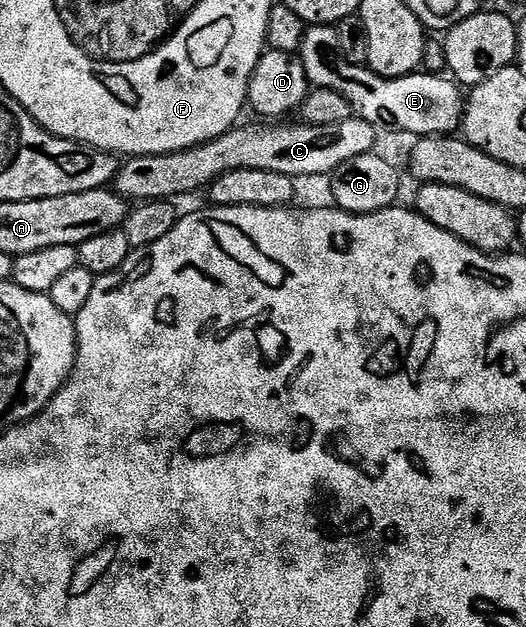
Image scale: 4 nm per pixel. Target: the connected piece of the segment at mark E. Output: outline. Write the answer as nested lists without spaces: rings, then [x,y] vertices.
[[[331,26],[305,29],[298,57],[304,61],[306,76],[313,87],[346,96],[353,115],[369,122],[378,132],[410,132],[421,138],[448,136],[461,129],[466,98],[461,87],[447,77],[417,72],[401,78],[384,78],[367,65],[350,64],[340,55],[338,36]]]

